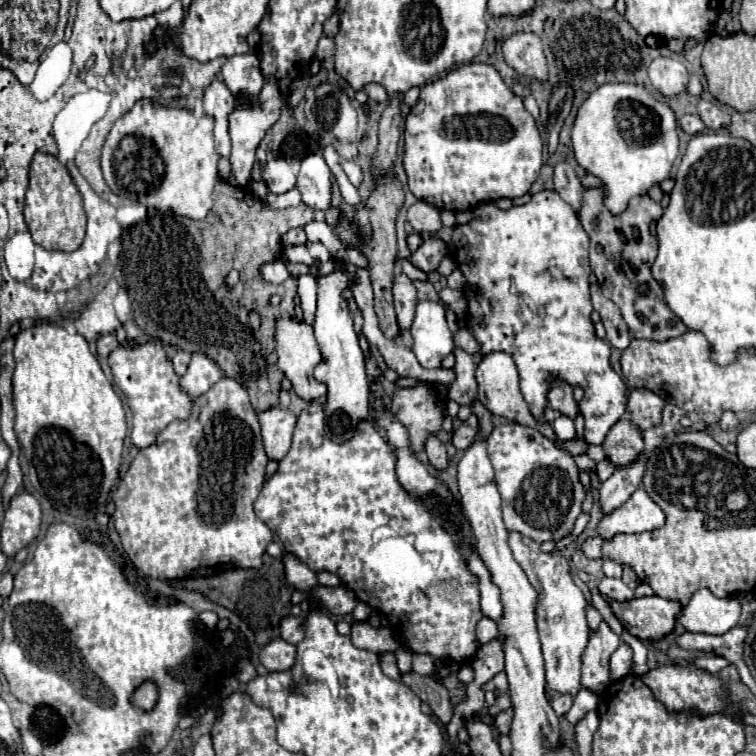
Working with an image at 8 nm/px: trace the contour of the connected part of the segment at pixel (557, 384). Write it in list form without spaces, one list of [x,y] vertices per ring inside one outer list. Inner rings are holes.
[[[548,377],[548,405],[556,407],[562,415],[574,419],[578,413],[578,405],[572,397],[572,385],[558,377]]]

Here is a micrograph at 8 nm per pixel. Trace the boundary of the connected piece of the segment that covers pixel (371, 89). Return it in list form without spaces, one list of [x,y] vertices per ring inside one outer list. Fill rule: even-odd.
[[[368,83],[368,87],[364,87],[364,91],[368,93],[370,101],[384,103],[384,101],[388,99],[388,93],[386,93],[386,89],[384,89],[382,85],[378,85],[378,83]]]

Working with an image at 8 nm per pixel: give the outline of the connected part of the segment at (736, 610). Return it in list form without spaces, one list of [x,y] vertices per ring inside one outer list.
[[[698,589],[678,613],[678,623],[690,633],[724,635],[740,621],[742,605],[738,599],[718,599],[708,589]]]

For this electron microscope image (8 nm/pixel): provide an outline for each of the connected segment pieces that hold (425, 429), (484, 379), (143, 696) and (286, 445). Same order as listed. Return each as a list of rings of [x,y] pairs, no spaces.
[[[420,383],[414,389],[398,389],[392,399],[392,411],[396,411],[396,419],[408,427],[416,451],[424,449],[424,439],[428,435],[440,431],[444,419],[440,395],[426,383]]]
[[[496,351],[496,353],[484,355],[482,361],[480,361],[478,367],[476,367],[476,381],[478,381],[478,399],[482,401],[482,405],[484,405],[490,413],[502,415],[502,417],[506,417],[506,419],[510,419],[510,421],[514,421],[514,423],[528,425],[528,427],[534,427],[534,429],[542,431],[548,439],[552,439],[560,449],[568,451],[572,457],[586,453],[588,443],[586,443],[584,439],[560,441],[560,439],[556,437],[556,433],[554,433],[554,429],[552,429],[550,423],[538,423],[538,421],[532,417],[532,413],[530,413],[530,409],[528,409],[522,393],[520,393],[520,387],[518,387],[518,371],[516,371],[516,365],[514,365],[514,359],[512,359],[510,353]]]
[[[144,681],[132,695],[132,705],[140,709],[152,709],[156,703],[156,685],[152,681]]]
[[[276,405],[260,413],[262,439],[266,455],[270,459],[280,461],[290,451],[294,425],[296,425],[296,415],[290,409],[282,409]]]

